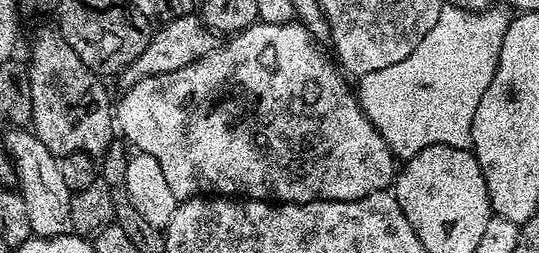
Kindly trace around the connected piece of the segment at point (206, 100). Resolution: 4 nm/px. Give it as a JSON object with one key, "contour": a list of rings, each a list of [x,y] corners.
{"contour":[[[256,23],[250,25],[248,29],[244,29],[242,33],[234,34],[230,39],[220,44],[209,55],[205,55],[201,59],[197,59],[193,63],[189,63],[189,67],[181,67],[177,71],[169,71],[168,73],[162,73],[161,75],[153,75],[152,77],[146,77],[140,81],[134,82],[130,86],[131,89],[123,97],[123,114],[118,114],[117,121],[123,124],[122,136],[126,138],[128,142],[140,153],[148,153],[153,155],[153,159],[157,159],[157,163],[161,163],[161,171],[165,174],[165,180],[169,183],[169,188],[173,190],[173,195],[176,199],[190,199],[193,197],[201,197],[204,195],[242,195],[244,198],[253,201],[270,201],[272,203],[294,203],[296,205],[303,205],[307,201],[356,201],[361,199],[365,195],[373,195],[374,193],[382,193],[392,188],[395,175],[397,172],[397,158],[392,153],[391,148],[385,143],[385,139],[381,139],[381,135],[373,127],[373,123],[363,114],[363,109],[359,106],[359,98],[351,89],[347,86],[348,78],[344,76],[342,72],[337,68],[334,60],[326,61],[321,54],[318,53],[316,42],[311,36],[311,32],[308,29],[298,23],[290,23],[285,25],[269,25],[264,23]]]}

